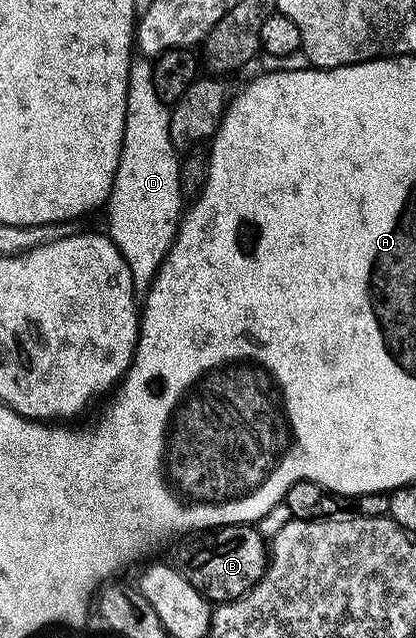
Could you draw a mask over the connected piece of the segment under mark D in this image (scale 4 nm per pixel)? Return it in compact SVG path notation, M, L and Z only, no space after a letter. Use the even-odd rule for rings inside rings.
M139 58L129 70L123 145L111 195L105 205L106 235L111 237L117 250L121 250L121 258L129 262L129 274L133 274L133 282L139 290L150 288L155 280L157 270L179 232L181 213L185 208L183 192L179 189L177 149L169 134L171 109L157 98L151 66L150 59Z

